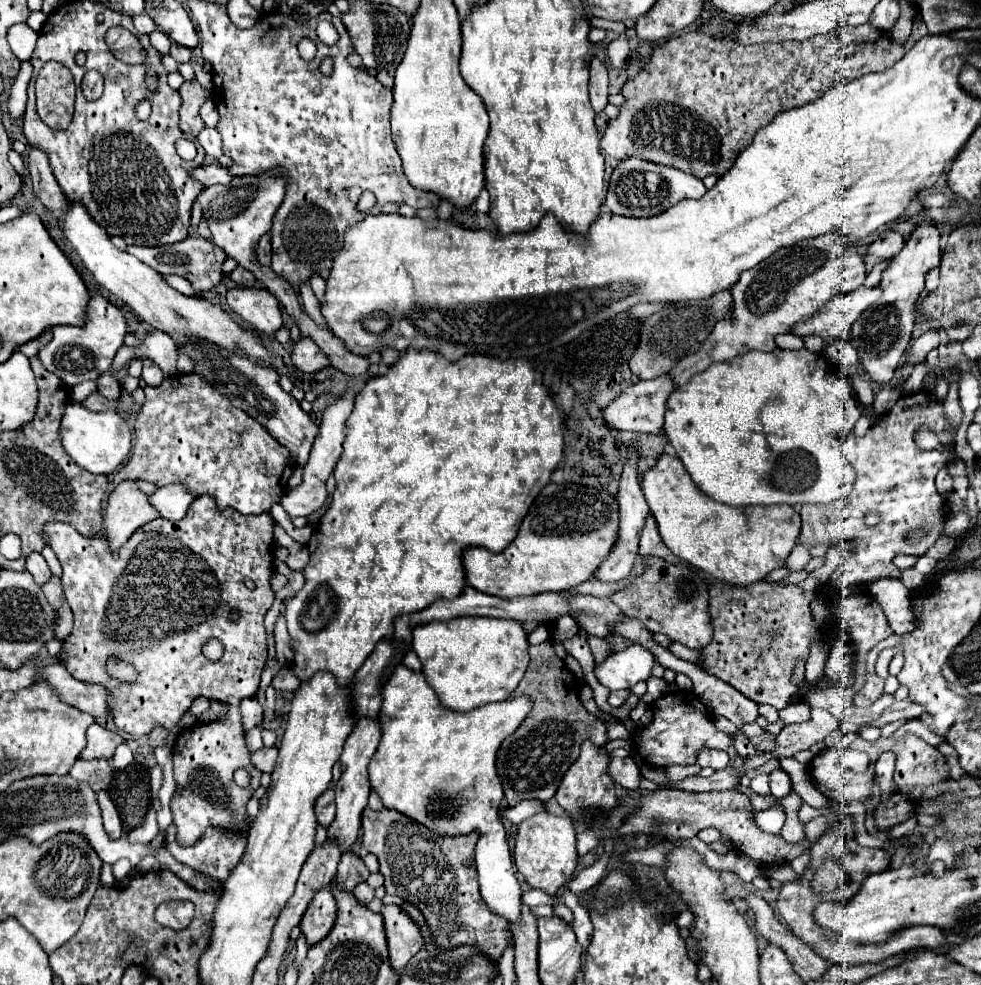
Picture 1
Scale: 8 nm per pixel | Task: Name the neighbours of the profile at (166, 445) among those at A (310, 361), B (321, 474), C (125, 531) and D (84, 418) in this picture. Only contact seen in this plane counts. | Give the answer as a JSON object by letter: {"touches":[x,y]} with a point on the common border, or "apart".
{"A":"apart","B":{"touches":[283,494]},"C":{"touches":[123,480]},"D":{"touches":[129,453]}}

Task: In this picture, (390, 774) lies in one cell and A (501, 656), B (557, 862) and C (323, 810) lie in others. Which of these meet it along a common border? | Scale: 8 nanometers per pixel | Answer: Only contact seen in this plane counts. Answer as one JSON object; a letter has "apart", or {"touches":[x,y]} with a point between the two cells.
{"A":{"touches":[453,709]},"B":{"touches":[513,862]},"C":"apart"}

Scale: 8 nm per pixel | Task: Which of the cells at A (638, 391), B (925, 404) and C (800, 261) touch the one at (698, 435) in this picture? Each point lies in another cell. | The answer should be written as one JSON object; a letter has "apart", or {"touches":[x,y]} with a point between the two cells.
{"A":{"touches":[665,405]},"B":{"touches":[853,481]},"C":{"touches":[725,361]}}

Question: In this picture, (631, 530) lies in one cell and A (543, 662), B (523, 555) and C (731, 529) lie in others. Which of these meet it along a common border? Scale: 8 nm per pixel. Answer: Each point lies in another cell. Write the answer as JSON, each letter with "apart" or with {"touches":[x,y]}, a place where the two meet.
{"A":"apart","B":{"touches":[617,533]},"C":{"touches":[645,497]}}

